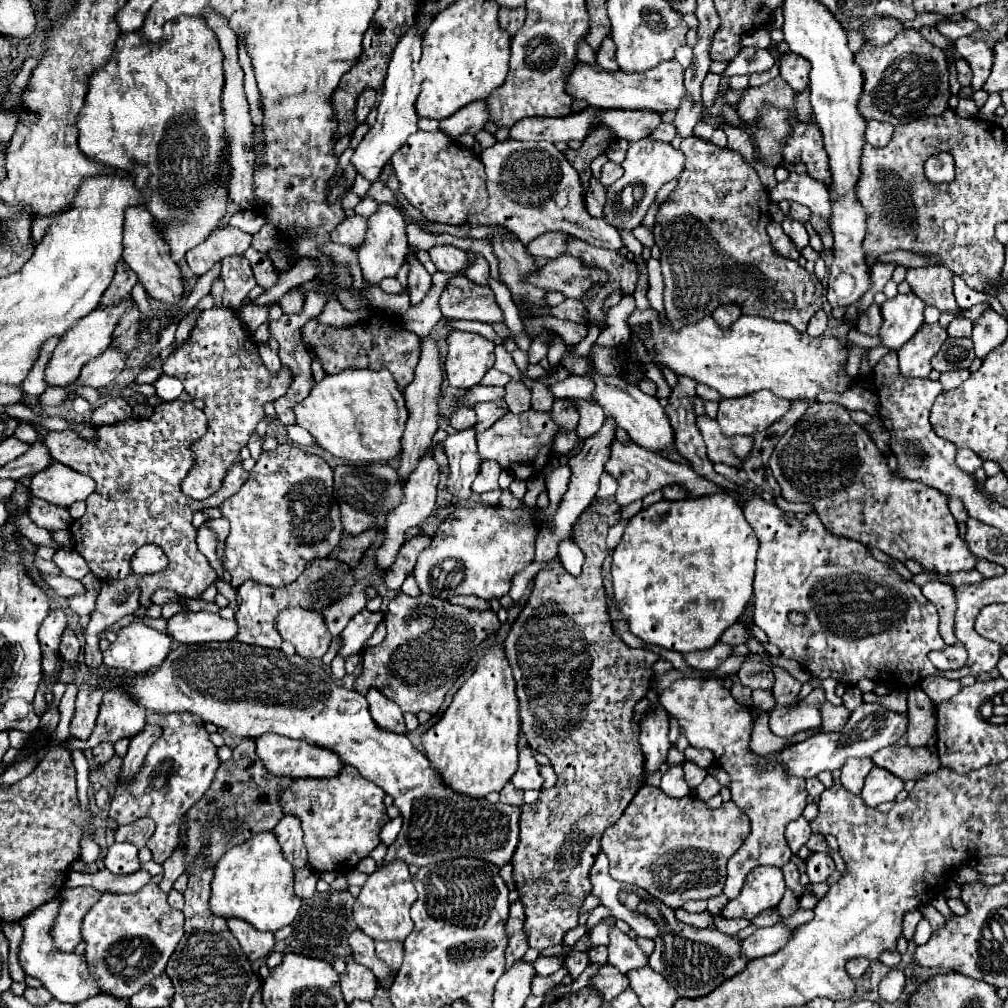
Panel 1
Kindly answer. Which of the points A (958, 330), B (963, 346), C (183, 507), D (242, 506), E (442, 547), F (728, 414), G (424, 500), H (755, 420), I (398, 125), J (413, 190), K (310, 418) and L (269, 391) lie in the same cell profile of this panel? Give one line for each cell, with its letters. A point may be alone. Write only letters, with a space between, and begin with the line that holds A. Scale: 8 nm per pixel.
A
B
C
D
E
F H
G
I
J
K
L

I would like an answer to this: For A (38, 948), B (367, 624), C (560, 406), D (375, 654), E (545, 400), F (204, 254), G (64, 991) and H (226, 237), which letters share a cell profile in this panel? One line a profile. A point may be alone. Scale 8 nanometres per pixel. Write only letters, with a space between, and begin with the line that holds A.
A G
B
C
D
E
F H

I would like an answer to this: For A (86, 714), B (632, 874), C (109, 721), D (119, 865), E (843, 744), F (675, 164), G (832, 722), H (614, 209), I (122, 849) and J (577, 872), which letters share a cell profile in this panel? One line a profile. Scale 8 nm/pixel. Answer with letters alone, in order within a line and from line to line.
A
B
C
D I
E
F H
G
J

